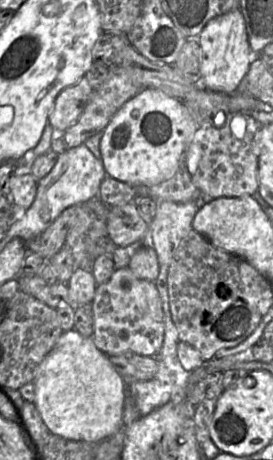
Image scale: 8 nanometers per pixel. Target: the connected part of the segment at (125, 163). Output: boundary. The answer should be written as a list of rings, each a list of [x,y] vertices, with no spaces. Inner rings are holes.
[[[142,87],[112,117],[100,141],[100,152],[108,176],[134,186],[159,184],[174,176],[179,161],[193,141],[197,122],[187,106],[162,90]]]

